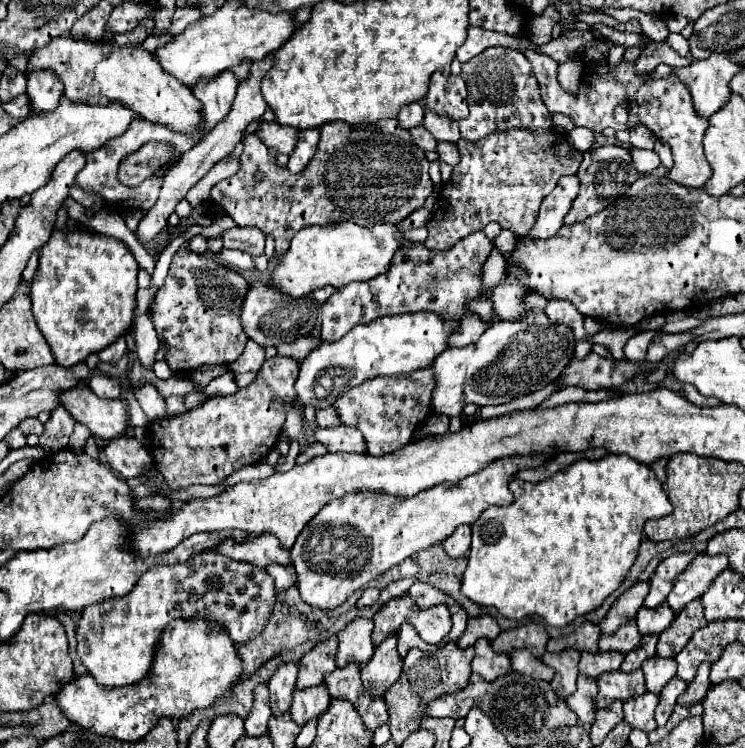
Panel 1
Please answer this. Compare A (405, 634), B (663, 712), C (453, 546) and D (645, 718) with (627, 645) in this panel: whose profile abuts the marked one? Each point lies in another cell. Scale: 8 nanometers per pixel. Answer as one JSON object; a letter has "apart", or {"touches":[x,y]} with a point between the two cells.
{"A":"apart","B":"apart","C":"apart","D":"apart"}

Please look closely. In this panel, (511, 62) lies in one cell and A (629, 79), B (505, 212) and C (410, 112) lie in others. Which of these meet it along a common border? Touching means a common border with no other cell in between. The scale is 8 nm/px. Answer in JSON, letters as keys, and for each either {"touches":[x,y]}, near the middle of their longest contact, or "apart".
{"A":{"touches":[536,79]},"B":{"touches":[505,131]},"C":"apart"}

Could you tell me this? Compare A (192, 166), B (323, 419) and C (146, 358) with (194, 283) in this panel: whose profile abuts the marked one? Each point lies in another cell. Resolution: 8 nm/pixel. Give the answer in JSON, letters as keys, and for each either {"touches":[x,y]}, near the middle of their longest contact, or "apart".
{"A":"apart","B":"apart","C":{"touches":[153,327]}}

